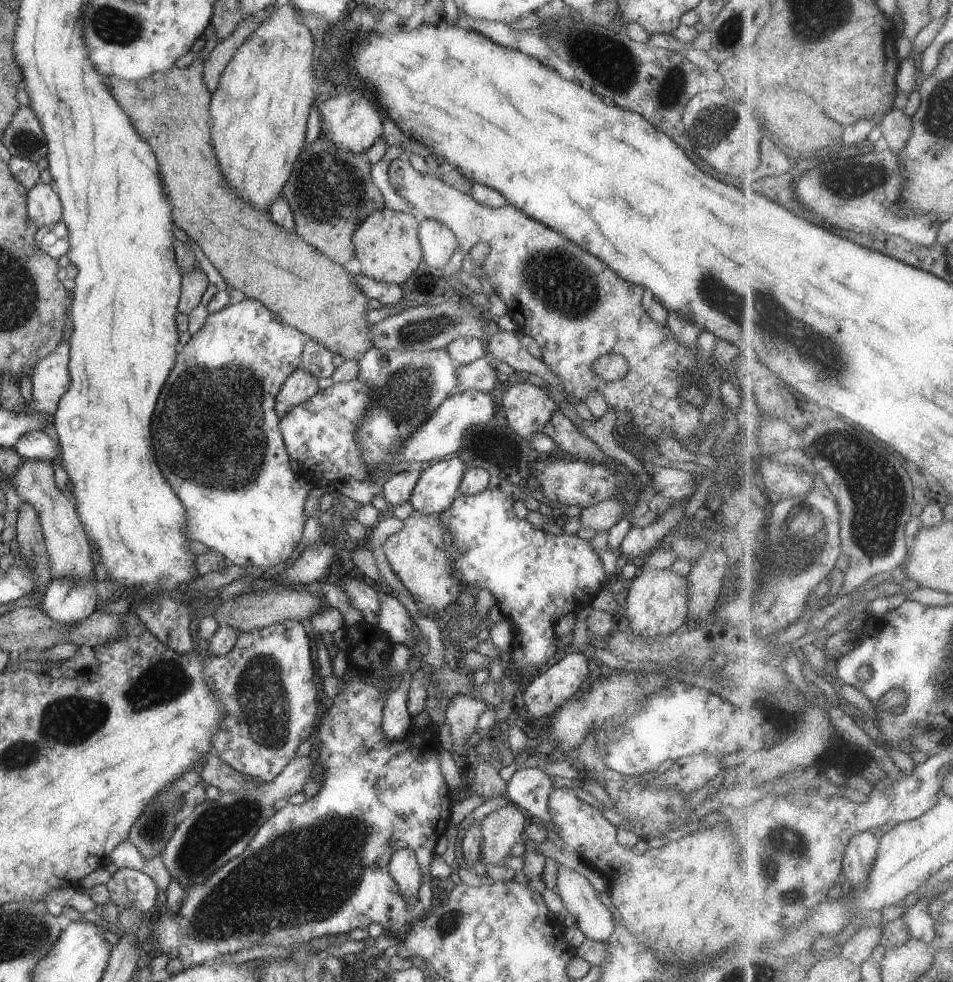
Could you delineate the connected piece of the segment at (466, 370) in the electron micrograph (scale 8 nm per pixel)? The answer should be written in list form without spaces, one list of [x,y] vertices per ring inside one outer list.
[[[487,355],[470,362],[470,364],[462,364],[456,370],[458,376],[458,388],[456,393],[466,392],[466,390],[476,390],[476,392],[486,392],[486,394],[498,393],[497,384],[498,372],[492,368]]]

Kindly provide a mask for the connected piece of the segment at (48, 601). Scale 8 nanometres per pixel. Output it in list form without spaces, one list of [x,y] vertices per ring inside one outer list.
[[[66,578],[52,579],[41,597],[42,609],[52,620],[74,626],[97,610],[97,582],[74,584]]]

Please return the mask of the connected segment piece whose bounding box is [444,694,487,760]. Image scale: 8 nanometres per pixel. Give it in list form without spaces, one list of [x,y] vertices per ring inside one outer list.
[[[454,694],[448,700],[444,700],[446,710],[445,723],[450,726],[452,748],[457,759],[461,760],[465,753],[468,738],[472,738],[474,732],[479,731],[477,722],[481,714],[487,709],[487,705],[474,697],[468,695]]]

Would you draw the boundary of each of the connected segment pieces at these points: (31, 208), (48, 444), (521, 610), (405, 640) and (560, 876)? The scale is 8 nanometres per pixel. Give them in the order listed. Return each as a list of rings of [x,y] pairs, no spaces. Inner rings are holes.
[[[39,182],[27,191],[27,209],[28,218],[42,228],[61,221],[63,206],[56,189]]]
[[[38,430],[24,434],[13,446],[13,449],[23,459],[48,460],[50,463],[58,456],[58,448],[59,444],[56,444],[56,440],[52,440],[50,436],[46,436],[44,432]]]
[[[495,484],[488,489],[472,495],[459,494],[452,502],[452,506],[441,512],[440,522],[444,530],[452,536],[452,542],[460,556],[452,559],[454,576],[462,582],[468,591],[479,589],[489,590],[497,600],[497,606],[514,630],[512,652],[505,657],[506,676],[512,676],[516,684],[527,680],[534,680],[542,668],[556,654],[558,639],[554,632],[560,618],[570,612],[578,613],[583,607],[590,605],[607,582],[607,572],[602,560],[592,548],[591,543],[577,535],[566,533],[555,535],[532,526],[528,520],[520,520],[514,512],[515,501]]]
[[[389,590],[380,592],[380,612],[378,612],[378,627],[388,636],[392,644],[403,644],[412,646],[418,640],[414,638],[412,630],[412,617],[408,614],[406,607]]]
[[[558,863],[557,882],[554,891],[562,898],[574,923],[586,934],[587,939],[607,942],[616,924],[612,913],[601,901],[599,893],[586,877]]]

